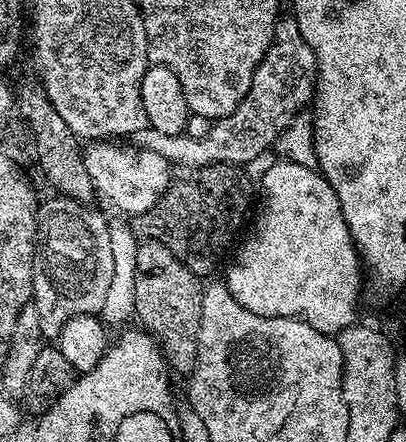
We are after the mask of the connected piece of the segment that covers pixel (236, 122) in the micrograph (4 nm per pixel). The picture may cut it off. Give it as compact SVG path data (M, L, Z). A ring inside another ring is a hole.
M293 16L279 17L274 30L274 44L256 68L252 88L248 88L246 98L238 105L236 112L217 119L211 125L210 134L204 138L190 138L185 133L164 136L164 132L147 128L133 134L133 145L156 152L156 156L164 156L164 160L168 160L174 168L212 164L245 167L246 162L256 161L269 146L271 149L292 124L294 117L311 105L317 80L318 61L314 50L308 48L304 36L300 34L296 20Z

